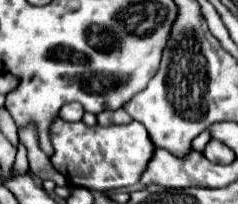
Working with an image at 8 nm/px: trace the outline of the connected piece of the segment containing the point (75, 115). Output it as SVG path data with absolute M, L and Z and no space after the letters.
M70 102L60 108L60 118L68 120L68 122L80 122L82 114L84 114L84 108L78 102Z

